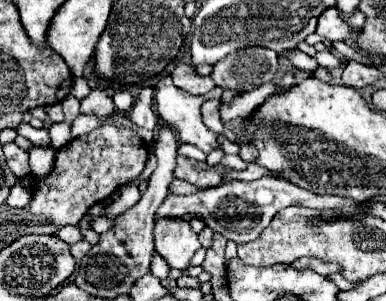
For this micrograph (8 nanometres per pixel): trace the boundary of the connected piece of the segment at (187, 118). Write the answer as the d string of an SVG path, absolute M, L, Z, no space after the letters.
M166 76L162 78L162 82L156 86L156 110L158 110L158 116L160 120L164 120L168 126L172 126L176 132L178 132L178 138L182 142L190 142L194 144L196 148L200 148L204 154L220 148L220 142L218 142L218 134L208 130L204 124L202 124L202 118L200 118L200 106L202 102L206 100L220 100L222 92L220 88L215 87L214 90L210 90L208 94L202 94L202 96L192 96L180 88L176 88L172 84L172 78Z

